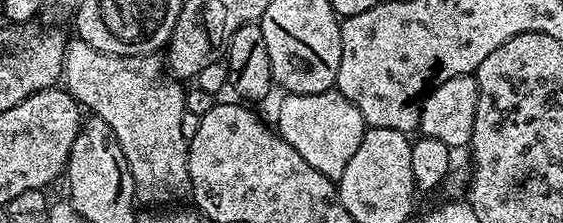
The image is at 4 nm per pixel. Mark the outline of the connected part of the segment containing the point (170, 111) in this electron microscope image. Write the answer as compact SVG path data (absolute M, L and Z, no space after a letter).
M74 38L66 45L66 53L64 54L64 66L62 67L62 74L64 77L64 87L83 109L89 110L93 115L98 116L104 122L108 122L108 126L112 126L112 130L116 134L116 138L120 142L120 150L124 150L124 158L128 158L130 169L132 170L132 178L134 179L134 186L136 189L136 196L139 201L142 200L143 205L146 206L170 206L175 202L182 202L182 200L191 195L190 191L190 175L188 174L188 150L190 149L188 143L188 128L182 125L182 119L187 119L188 113L186 110L186 88L183 87L177 79L171 78L164 74L164 64L157 55L151 54L149 56L113 56L107 52L96 50L92 46L88 46L88 42Z

